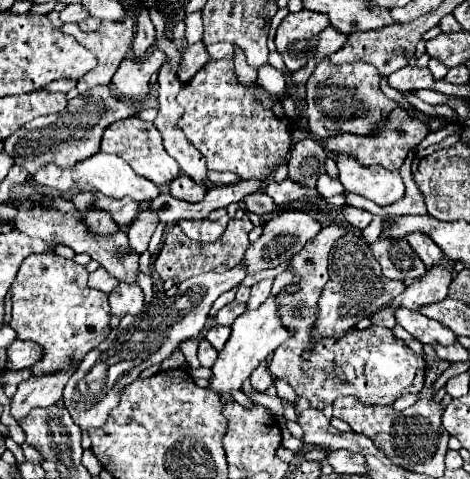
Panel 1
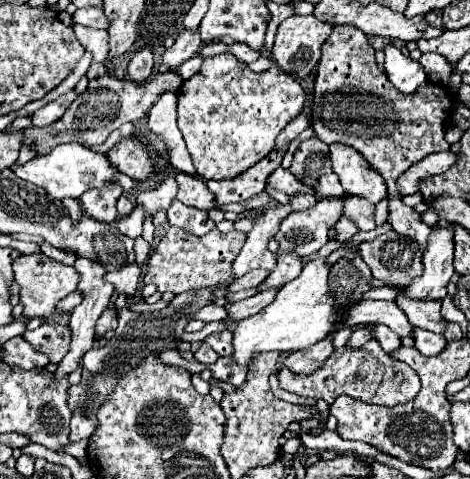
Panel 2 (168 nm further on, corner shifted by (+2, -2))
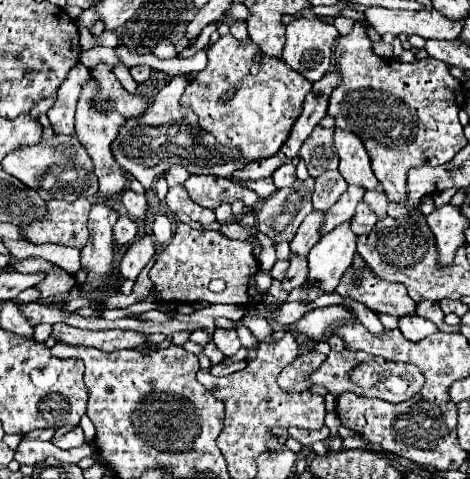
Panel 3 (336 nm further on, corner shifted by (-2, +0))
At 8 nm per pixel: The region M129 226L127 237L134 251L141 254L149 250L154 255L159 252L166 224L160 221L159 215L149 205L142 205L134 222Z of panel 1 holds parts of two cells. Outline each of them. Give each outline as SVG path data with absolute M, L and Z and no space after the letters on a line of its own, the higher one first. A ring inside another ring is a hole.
M146 204L142 205L134 222L129 224L130 228L127 233L129 245L138 254L144 253L148 249L148 243L154 235L159 221L159 215Z
M159 221L158 226L156 227L156 231L154 231L154 235L150 238L147 249L150 253L153 253L154 255L159 252L159 249L161 249L161 245L163 244L162 239L165 232L164 230L166 224Z

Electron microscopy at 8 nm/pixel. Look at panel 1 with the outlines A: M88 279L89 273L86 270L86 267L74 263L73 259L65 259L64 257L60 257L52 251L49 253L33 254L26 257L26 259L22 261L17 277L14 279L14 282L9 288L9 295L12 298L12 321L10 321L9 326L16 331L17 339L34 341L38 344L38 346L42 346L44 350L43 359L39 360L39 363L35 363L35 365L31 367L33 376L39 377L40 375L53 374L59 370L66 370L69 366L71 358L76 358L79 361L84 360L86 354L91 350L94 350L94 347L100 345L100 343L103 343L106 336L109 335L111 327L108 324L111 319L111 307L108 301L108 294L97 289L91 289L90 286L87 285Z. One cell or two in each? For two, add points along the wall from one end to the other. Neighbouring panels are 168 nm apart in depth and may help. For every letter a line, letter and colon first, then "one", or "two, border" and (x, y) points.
A: one

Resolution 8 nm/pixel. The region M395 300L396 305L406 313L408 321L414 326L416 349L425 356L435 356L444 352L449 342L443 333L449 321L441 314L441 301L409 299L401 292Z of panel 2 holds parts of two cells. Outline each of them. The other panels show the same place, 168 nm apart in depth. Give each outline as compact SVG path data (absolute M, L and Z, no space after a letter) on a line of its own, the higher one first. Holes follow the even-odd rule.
M401 292L395 300L414 328L438 334L445 333L449 321L441 314L441 301L409 299Z
M414 328L413 338L416 349L425 356L435 356L447 349L448 341L444 334L432 333L424 329Z

